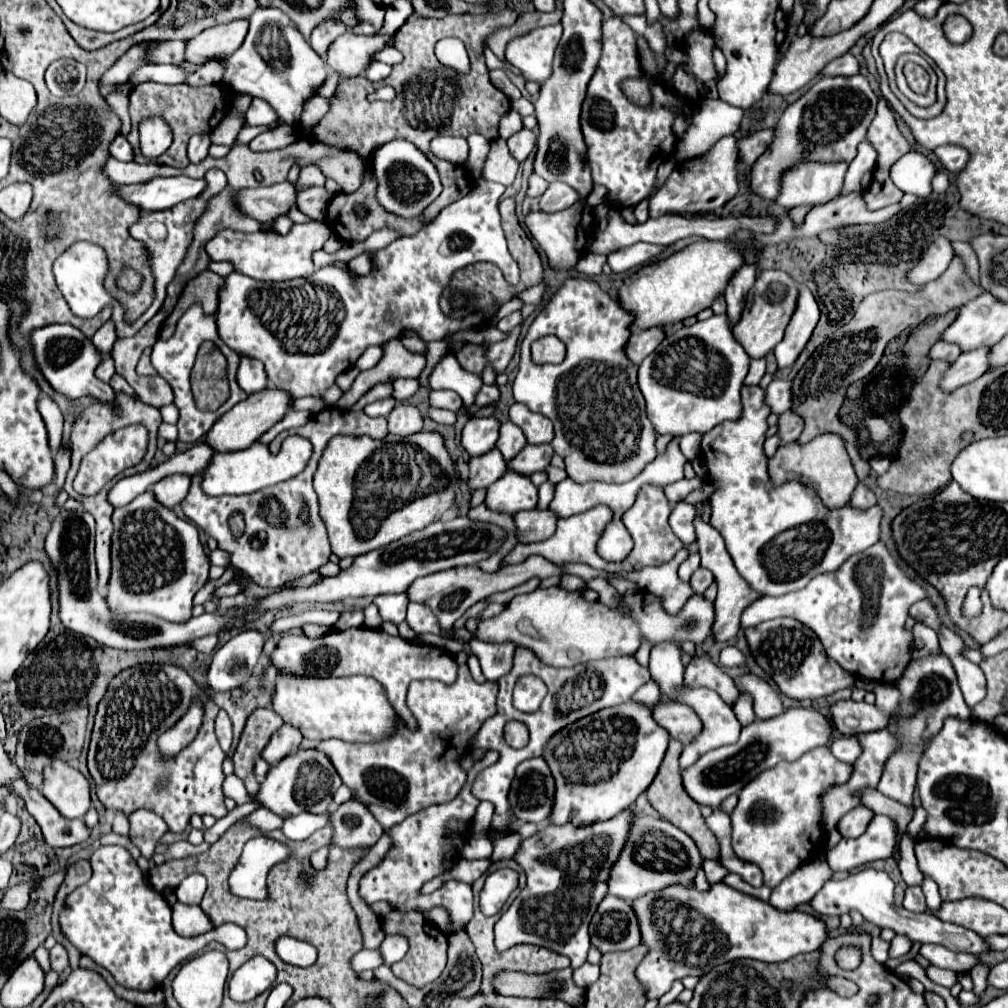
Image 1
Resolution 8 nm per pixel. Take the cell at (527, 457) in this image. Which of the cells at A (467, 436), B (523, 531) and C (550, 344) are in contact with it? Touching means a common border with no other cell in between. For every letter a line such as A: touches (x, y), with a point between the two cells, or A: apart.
A: apart
B: apart
C: apart

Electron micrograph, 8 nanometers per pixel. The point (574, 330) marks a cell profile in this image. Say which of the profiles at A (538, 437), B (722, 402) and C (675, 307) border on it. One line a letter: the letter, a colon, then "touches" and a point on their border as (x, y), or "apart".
A: touches (540, 413)
B: touches (644, 401)
C: touches (626, 311)

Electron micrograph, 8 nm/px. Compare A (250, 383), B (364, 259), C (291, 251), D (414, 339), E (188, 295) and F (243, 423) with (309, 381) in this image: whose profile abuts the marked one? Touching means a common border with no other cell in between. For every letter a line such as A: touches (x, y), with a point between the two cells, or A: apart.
A: touches (261, 362)
B: touches (363, 275)
C: touches (273, 281)
D: touches (416, 333)
E: touches (219, 294)
F: touches (281, 389)

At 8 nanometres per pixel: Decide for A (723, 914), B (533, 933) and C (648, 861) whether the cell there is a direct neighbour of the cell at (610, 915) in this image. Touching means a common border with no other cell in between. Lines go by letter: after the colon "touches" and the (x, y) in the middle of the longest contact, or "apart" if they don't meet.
A: touches (636, 921)
B: touches (590, 919)
C: touches (619, 898)

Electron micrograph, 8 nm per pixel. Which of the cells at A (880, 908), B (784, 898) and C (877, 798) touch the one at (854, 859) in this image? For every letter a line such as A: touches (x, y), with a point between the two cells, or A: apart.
A: touches (859, 867)
B: touches (829, 867)
C: touches (890, 817)

